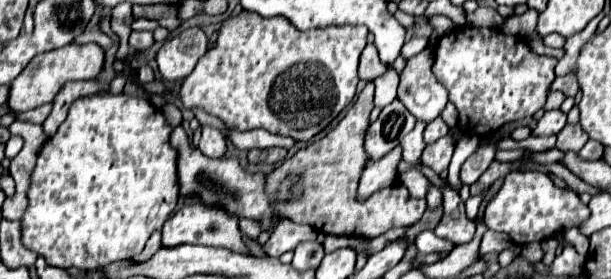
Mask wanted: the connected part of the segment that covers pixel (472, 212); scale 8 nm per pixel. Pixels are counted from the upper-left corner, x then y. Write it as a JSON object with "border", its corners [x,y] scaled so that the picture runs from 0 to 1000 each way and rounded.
{"border":[[[795,688],[782,703],[769,703],[759,728],[761,760],[769,789],[777,789],[784,756],[786,731],[794,703]]]}

